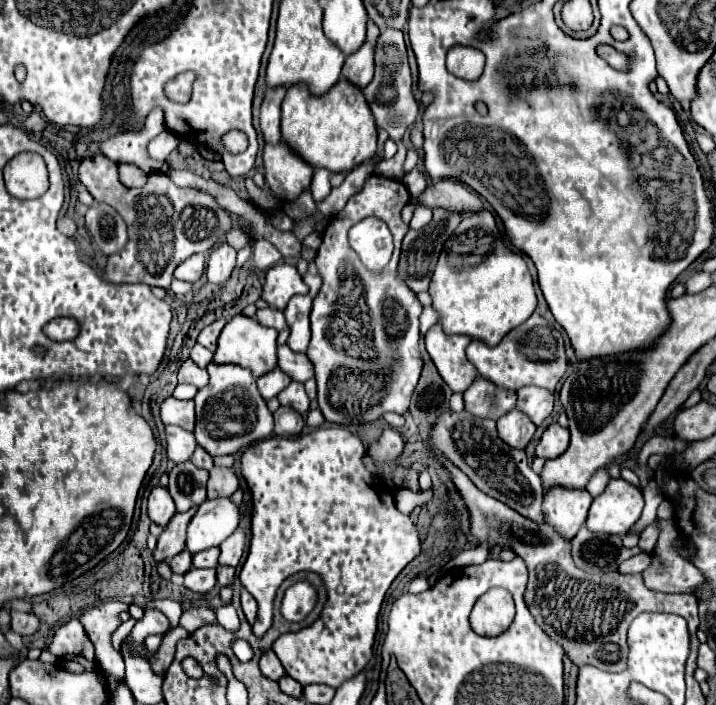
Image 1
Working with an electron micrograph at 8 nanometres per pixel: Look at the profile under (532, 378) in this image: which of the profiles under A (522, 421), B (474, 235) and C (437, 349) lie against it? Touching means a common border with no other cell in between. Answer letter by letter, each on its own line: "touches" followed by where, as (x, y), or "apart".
A: apart
B: touches (504, 335)
C: touches (469, 360)

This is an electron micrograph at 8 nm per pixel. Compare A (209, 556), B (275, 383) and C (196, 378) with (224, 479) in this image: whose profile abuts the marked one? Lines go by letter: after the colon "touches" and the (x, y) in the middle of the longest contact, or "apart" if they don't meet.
A: apart
B: apart
C: apart

